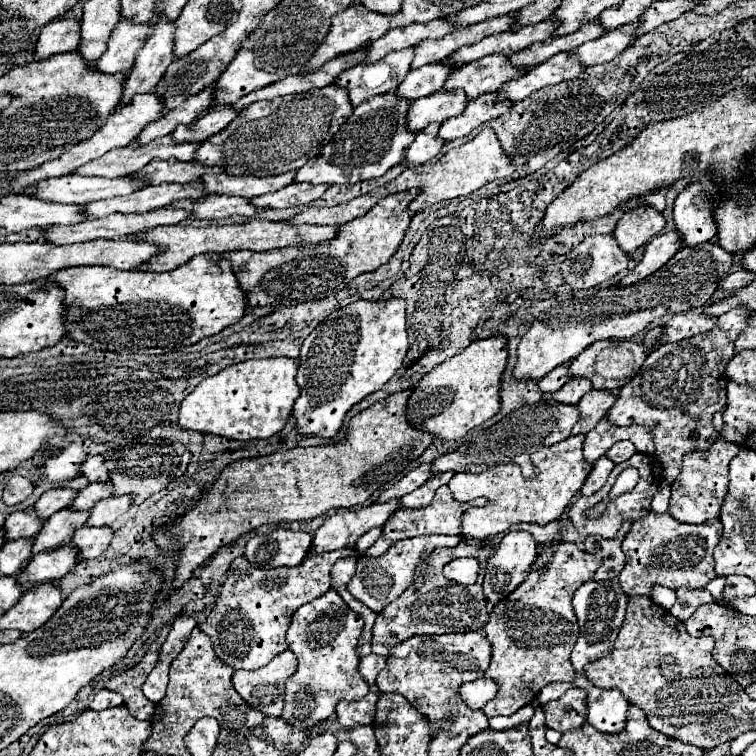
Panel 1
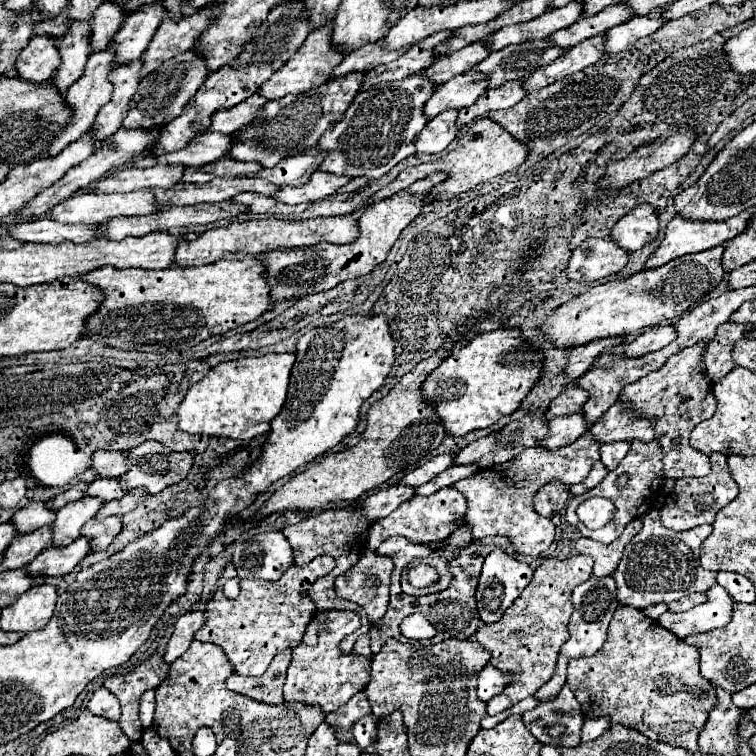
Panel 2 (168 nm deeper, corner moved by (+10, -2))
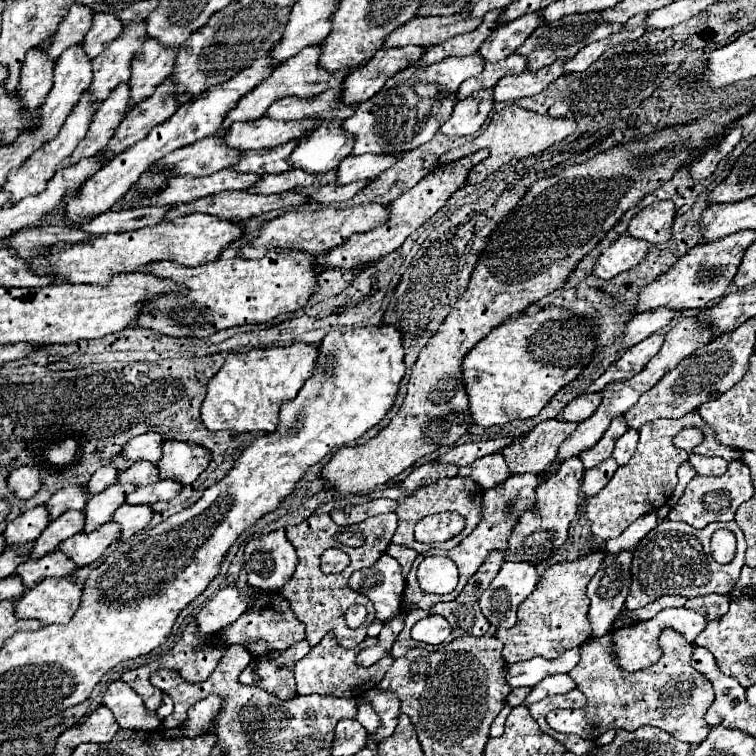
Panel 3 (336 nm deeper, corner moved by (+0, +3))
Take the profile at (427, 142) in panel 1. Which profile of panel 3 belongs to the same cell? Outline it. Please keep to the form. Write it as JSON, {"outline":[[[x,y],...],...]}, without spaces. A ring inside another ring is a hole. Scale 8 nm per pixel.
{"outline":[[[493,88],[479,90],[469,98],[463,98],[455,104],[455,110],[451,118],[441,124],[439,132],[445,136],[469,136],[479,132],[483,122],[487,120],[487,114],[493,110]]]}

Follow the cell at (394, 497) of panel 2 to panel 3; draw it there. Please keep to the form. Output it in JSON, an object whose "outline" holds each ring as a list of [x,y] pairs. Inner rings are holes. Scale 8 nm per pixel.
{"outline":[[[429,462],[423,466],[417,466],[405,480],[403,480],[403,488],[407,490],[407,494],[413,494],[419,486],[425,484],[433,484],[443,476],[457,476],[459,466],[455,464],[439,464],[439,462]]]}

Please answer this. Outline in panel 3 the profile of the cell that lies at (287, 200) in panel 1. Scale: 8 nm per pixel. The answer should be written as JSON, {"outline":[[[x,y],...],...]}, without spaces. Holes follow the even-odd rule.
{"outline":[[[363,154],[363,156],[347,156],[337,168],[337,184],[349,184],[355,180],[365,180],[379,176],[403,156],[387,156],[387,154]]]}

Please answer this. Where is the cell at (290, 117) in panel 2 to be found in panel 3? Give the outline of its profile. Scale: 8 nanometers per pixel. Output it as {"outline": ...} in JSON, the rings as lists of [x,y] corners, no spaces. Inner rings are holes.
{"outline":[[[403,46],[403,48],[381,48],[367,64],[351,72],[343,82],[343,102],[361,104],[375,96],[383,84],[395,76],[399,70],[409,68],[415,60],[423,56],[425,46]]]}

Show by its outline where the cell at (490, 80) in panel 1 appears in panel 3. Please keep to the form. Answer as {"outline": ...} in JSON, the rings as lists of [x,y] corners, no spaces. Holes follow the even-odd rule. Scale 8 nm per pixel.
{"outline":[[[589,12],[589,14],[575,14],[575,16],[565,16],[563,20],[557,20],[555,24],[543,24],[541,28],[537,28],[523,46],[519,46],[517,54],[527,58],[527,70],[535,72],[541,70],[549,64],[553,64],[557,58],[571,58],[575,56],[581,48],[585,48],[591,42],[603,40],[615,32],[619,32],[621,24],[603,24],[599,20],[601,12]]]}

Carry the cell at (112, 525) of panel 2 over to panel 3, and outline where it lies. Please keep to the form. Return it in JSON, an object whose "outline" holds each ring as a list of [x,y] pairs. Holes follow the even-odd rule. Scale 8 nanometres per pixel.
{"outline":[[[123,504],[119,508],[119,512],[113,514],[113,520],[117,524],[121,524],[121,540],[141,532],[153,518],[153,508],[151,504],[137,504],[137,506],[129,506],[129,504]]]}

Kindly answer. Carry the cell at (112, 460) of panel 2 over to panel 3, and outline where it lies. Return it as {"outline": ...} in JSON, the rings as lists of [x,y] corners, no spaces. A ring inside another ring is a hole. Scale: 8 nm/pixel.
{"outline":[[[147,432],[141,436],[135,436],[123,450],[125,458],[131,462],[139,460],[149,460],[149,462],[159,462],[161,460],[161,446],[165,438],[159,436],[159,432]]]}

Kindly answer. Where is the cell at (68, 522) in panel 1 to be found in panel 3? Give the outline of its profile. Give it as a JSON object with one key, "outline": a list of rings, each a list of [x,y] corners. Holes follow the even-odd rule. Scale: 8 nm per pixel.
{"outline":[[[113,484],[111,488],[99,492],[99,496],[91,496],[85,506],[85,528],[83,532],[93,532],[99,526],[107,524],[115,510],[125,502],[125,498],[135,490],[133,484]]]}

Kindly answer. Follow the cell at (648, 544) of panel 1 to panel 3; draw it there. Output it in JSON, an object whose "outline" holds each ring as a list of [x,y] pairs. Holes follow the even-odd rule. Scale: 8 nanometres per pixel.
{"outline":[[[663,520],[659,522],[635,548],[633,562],[631,562],[631,588],[625,602],[627,610],[643,608],[645,604],[651,604],[659,596],[665,594],[681,594],[685,598],[695,598],[703,594],[729,594],[739,580],[741,568],[745,565],[745,553],[747,544],[743,532],[735,522],[713,522],[707,528],[695,530],[685,522],[671,522]],[[720,528],[733,532],[737,541],[737,550],[734,560],[730,563],[717,564],[711,556],[709,540],[715,530]]]}

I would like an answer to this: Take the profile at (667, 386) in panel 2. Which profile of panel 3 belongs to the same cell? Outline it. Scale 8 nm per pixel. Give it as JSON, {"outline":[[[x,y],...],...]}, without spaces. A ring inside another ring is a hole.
{"outline":[[[693,454],[689,462],[697,470],[697,474],[707,474],[707,476],[723,476],[729,466],[729,462],[723,458],[709,458],[709,456],[699,456],[699,454]]]}

